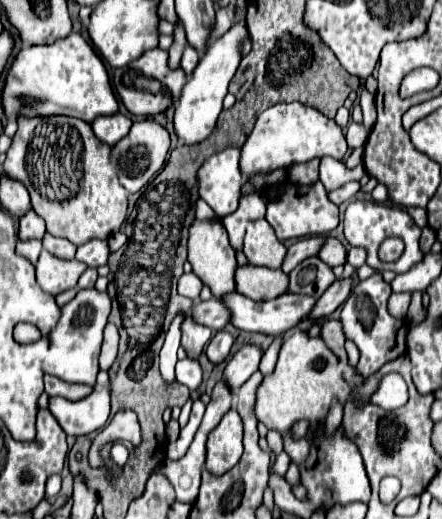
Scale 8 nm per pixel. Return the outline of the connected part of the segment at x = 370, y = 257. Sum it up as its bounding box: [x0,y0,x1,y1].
[345,200,423,274]

